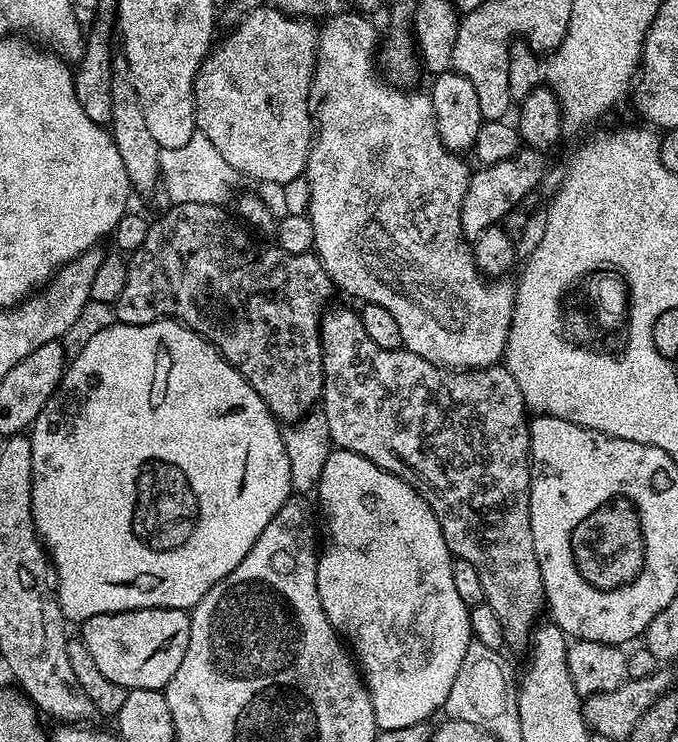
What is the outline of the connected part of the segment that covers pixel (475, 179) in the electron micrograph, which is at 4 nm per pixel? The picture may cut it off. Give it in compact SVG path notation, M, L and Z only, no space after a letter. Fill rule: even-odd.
M520 150L506 161L486 164L471 173L466 188L466 198L462 200L462 230L465 236L475 238L479 232L491 224L500 224L505 214L519 209L520 204L540 184L544 176L545 157L531 150Z

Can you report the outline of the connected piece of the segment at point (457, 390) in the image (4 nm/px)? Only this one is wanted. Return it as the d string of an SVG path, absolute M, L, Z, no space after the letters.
M329 307L324 315L320 318L320 341L324 347L324 394L322 397L322 415L326 426L328 427L329 441L336 448L345 448L354 454L362 454L362 458L370 458L370 462L374 462L374 466L382 466L382 470L386 470L390 474L394 474L398 478L402 478L409 484L415 492L425 500L430 506L430 510L434 510L434 518L438 518L438 526L442 526L442 538L446 538L446 546L452 552L453 557L458 560L470 562L470 566L474 566L474 570L478 570L478 578L482 582L482 590L484 591L484 603L488 604L494 614L498 617L498 622L502 623L502 634L505 647L510 651L520 652L529 647L531 643L532 633L535 631L539 614L543 613L546 601L544 599L544 583L542 582L542 570L538 566L538 554L534 554L534 534L530 526L530 482L532 481L532 430L530 427L530 409L522 398L522 390L518 390L518 382L514 382L514 374L508 372L507 367L493 366L490 368L473 368L471 370L453 370L441 367L438 364L431 364L426 358L422 358L418 354L405 350L403 347L394 350L382 350L382 346L378 346L374 342L370 342L369 336L366 334L366 326L362 326L359 311L351 312L348 308Z

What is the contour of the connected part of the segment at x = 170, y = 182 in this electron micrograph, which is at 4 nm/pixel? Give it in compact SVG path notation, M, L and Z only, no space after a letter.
M199 132L192 135L184 146L163 149L159 156L159 166L161 189L164 188L169 201L175 204L202 202L225 205L226 198L232 192L231 187L240 180L239 173L218 153L214 144Z

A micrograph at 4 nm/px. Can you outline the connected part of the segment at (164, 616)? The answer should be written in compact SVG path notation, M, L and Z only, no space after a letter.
M135 608L129 612L98 614L83 621L79 639L83 640L90 658L118 686L126 690L163 689L174 678L186 646L190 646L191 615L183 608Z

